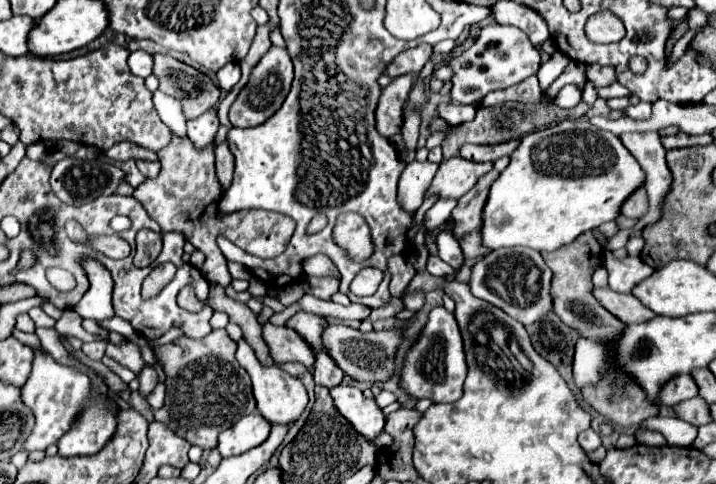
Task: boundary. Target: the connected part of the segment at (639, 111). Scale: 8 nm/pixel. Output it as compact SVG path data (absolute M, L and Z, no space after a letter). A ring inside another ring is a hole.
M638 102L638 104L634 104L634 106L628 106L628 108L624 108L624 116L628 116L628 118L640 118L640 120L644 120L644 118L648 118L650 116L650 104L644 104L644 102Z

